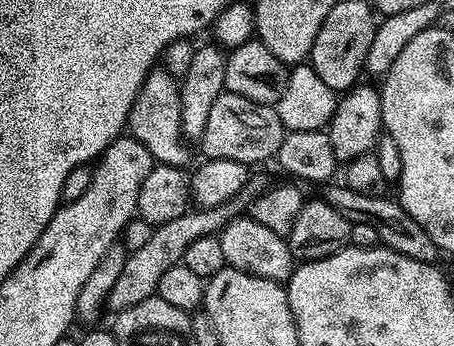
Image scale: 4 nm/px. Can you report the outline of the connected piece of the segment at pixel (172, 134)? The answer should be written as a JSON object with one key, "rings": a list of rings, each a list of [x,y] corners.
{"rings":[[[155,67],[147,75],[139,95],[129,112],[128,136],[147,147],[158,164],[186,168],[189,161],[187,138],[181,126],[181,86],[178,78],[172,77],[162,67]]]}

